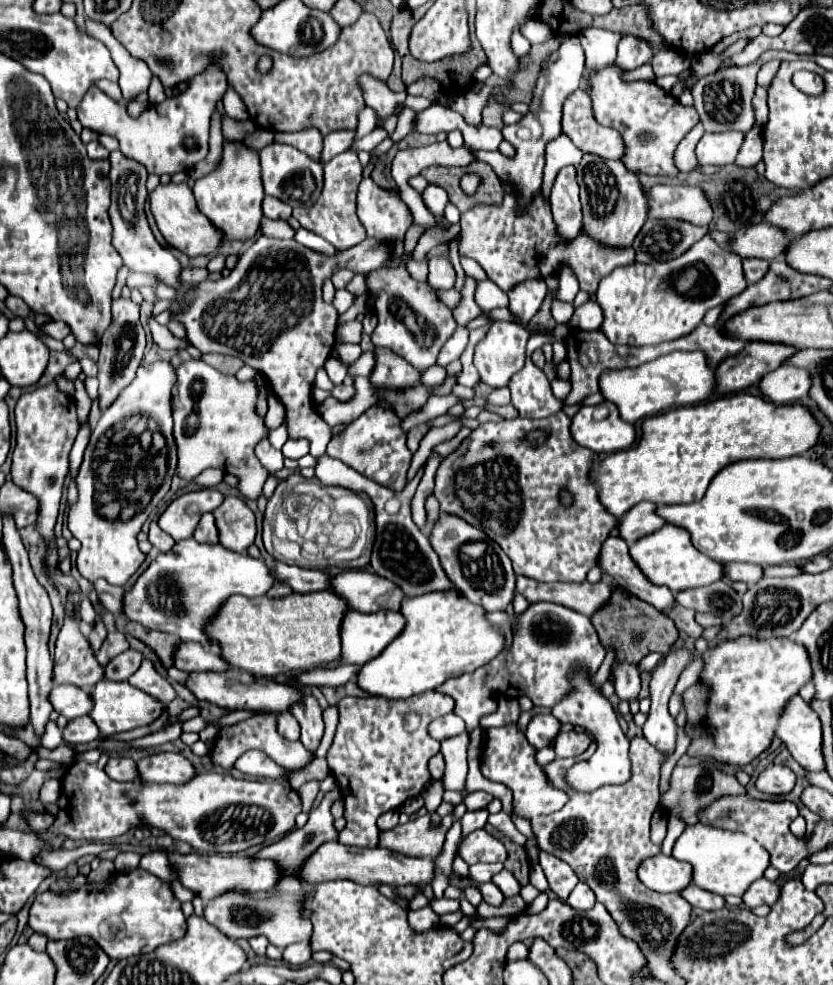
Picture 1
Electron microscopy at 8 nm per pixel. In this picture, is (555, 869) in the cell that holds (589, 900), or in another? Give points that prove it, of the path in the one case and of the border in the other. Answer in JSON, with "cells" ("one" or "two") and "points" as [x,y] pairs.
{"cells":"two","points":[[566,902],[567,898],[569,897],[569,894],[571,894],[571,892],[575,889],[575,886],[577,886],[577,884],[580,881]]}

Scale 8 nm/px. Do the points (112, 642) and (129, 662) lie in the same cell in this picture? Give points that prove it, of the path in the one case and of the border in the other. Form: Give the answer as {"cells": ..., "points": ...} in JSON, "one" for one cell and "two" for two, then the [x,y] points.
{"cells":"two","points":[[104,667],[111,660],[114,660],[117,656],[130,649]]}

